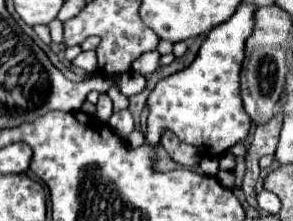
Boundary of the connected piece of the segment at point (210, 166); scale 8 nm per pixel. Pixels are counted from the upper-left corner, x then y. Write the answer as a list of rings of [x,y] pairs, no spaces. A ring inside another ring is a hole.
[[[203,157],[203,159],[199,161],[199,167],[201,167],[201,171],[203,171],[205,175],[215,177],[215,175],[217,175],[217,167],[219,167],[219,159],[217,159],[217,157]]]

